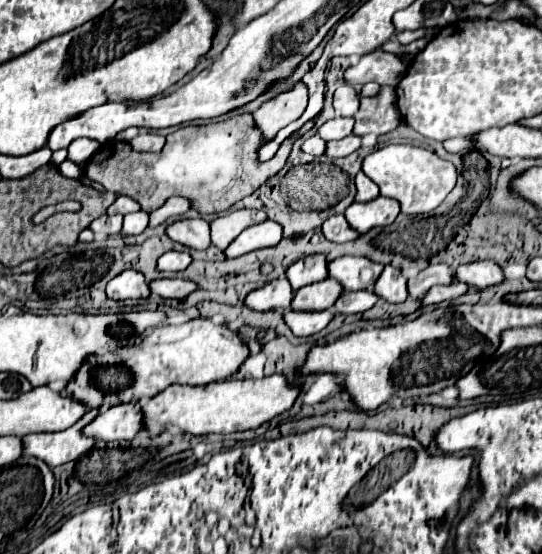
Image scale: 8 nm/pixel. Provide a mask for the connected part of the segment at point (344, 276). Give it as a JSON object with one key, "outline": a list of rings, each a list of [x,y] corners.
{"outline":[[[338,257],[328,263],[328,275],[334,277],[344,291],[358,291],[358,289],[370,289],[378,275],[382,273],[382,265],[374,263],[366,257]]]}

